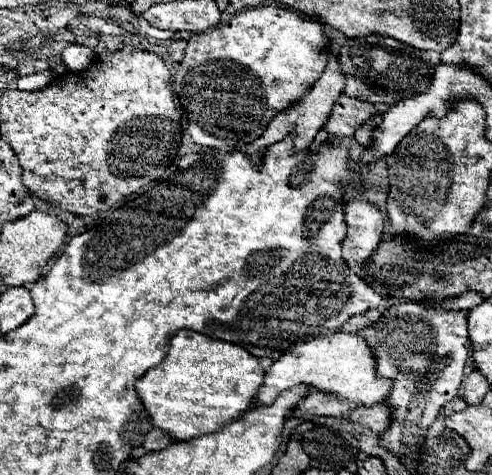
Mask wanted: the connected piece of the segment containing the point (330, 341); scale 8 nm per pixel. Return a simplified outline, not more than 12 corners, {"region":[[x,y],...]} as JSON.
{"region":[[332,331],[298,343],[266,373],[254,403],[308,383],[358,405],[382,403],[370,343]]}

